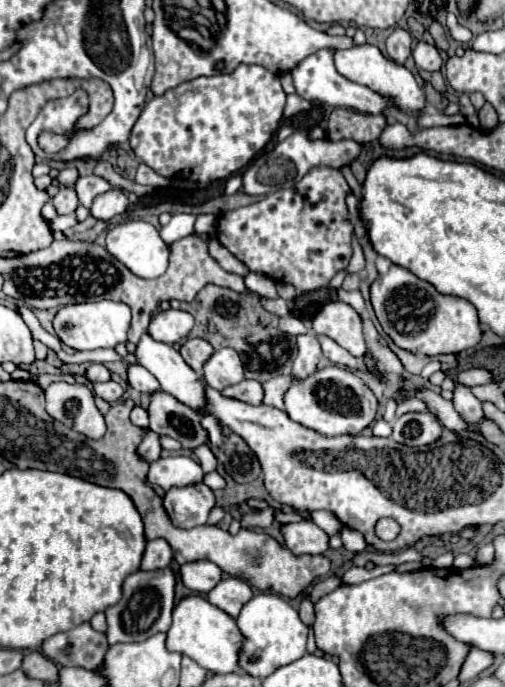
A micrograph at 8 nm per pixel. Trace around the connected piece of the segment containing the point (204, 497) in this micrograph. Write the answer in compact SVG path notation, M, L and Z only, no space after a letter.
M206 484L172 488L164 496L164 508L172 524L178 528L196 528L206 524L214 506L214 492Z

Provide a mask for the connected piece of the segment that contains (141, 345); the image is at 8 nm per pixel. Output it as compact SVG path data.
M142 332L140 340L136 344L134 356L136 356L136 364L144 366L152 376L156 376L156 380L160 382L160 386L166 394L172 394L176 400L192 406L192 410L196 410L196 412L202 410L202 406L204 406L204 386L202 386L198 374L184 362L184 358L180 356L178 350L174 350L170 344L154 340L148 332Z

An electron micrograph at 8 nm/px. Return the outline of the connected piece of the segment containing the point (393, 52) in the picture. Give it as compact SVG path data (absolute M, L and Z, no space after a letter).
M394 30L386 40L386 52L392 62L404 64L412 52L412 36L408 34L408 30Z

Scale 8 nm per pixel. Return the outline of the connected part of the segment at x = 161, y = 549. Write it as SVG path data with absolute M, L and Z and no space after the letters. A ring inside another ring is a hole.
M156 538L146 544L144 558L142 558L144 570L160 570L170 566L170 562L172 562L172 548L164 538Z

